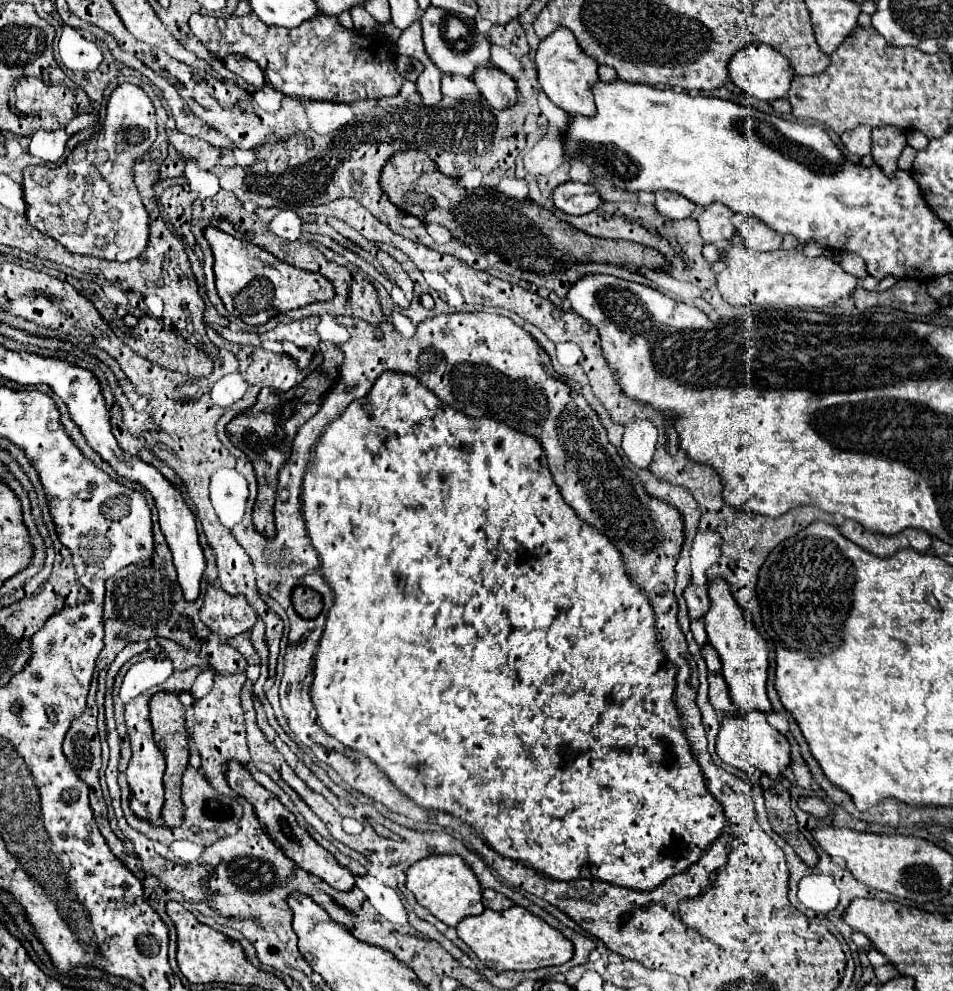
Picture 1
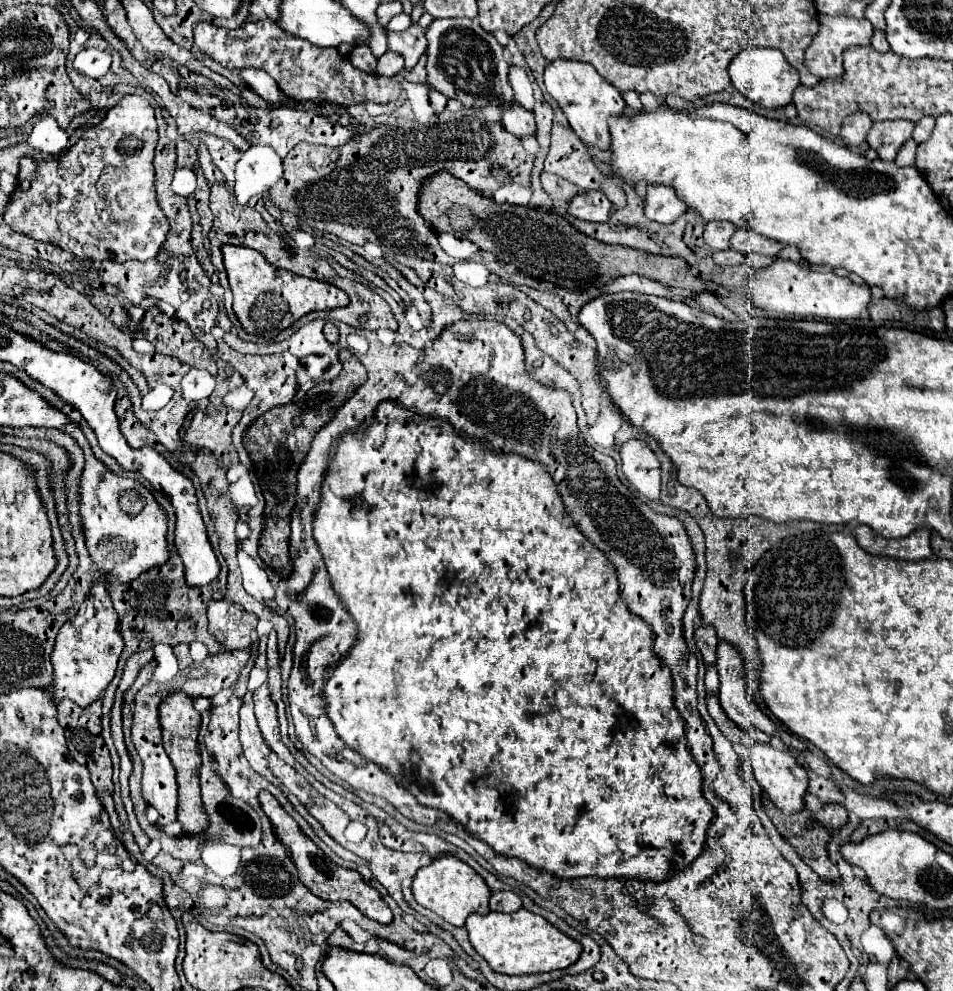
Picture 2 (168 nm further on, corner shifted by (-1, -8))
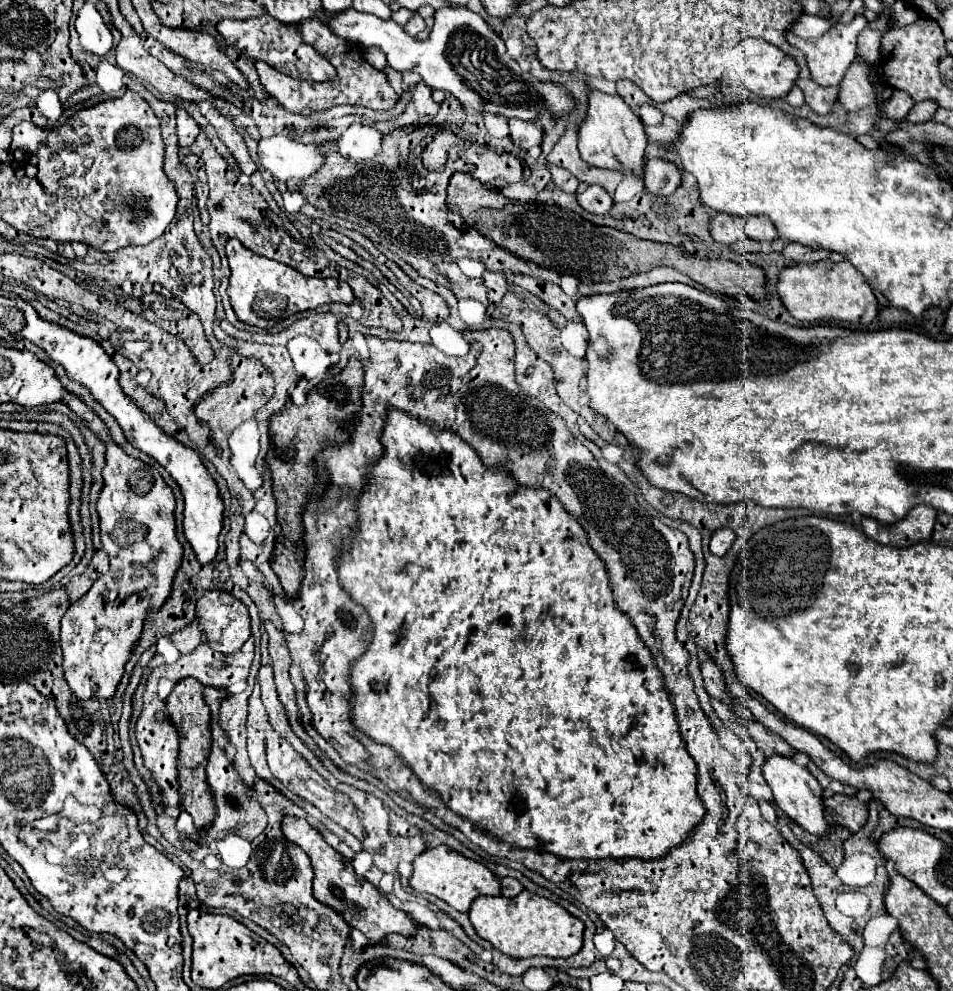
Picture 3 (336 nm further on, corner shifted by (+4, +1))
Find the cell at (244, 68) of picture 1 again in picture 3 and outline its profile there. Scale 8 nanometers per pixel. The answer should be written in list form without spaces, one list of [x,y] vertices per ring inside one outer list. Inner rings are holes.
[[[313,19],[297,23],[297,29],[301,29],[303,42],[312,46],[333,45],[333,65],[337,69],[337,77],[333,81],[325,81],[325,83],[301,81],[301,79],[293,79],[289,75],[277,73],[277,69],[273,69],[271,65],[265,65],[265,61],[257,61],[255,67],[259,71],[261,85],[267,89],[267,93],[271,97],[275,97],[279,101],[279,105],[289,109],[291,113],[303,113],[305,109],[323,111],[323,109],[329,109],[335,105],[363,105],[363,107],[369,107],[375,111],[393,109],[395,103],[399,101],[399,95],[389,85],[387,75],[383,71],[377,71],[375,67],[371,67],[365,61],[363,49],[359,45],[349,45],[349,41],[345,41],[343,37],[335,37],[335,33],[327,25],[323,25],[323,37],[321,37],[317,25],[313,25],[311,21]]]

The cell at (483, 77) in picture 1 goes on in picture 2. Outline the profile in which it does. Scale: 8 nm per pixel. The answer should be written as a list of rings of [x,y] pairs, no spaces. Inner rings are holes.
[[[512,102],[508,106],[500,108],[502,112],[502,124],[508,132],[512,132],[514,136],[524,136],[524,134],[534,134],[536,132],[536,122],[534,122],[534,114],[526,108],[522,108],[518,102]]]

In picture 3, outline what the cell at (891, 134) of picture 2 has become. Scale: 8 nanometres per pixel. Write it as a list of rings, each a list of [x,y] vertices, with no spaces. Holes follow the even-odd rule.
[[[893,91],[893,97],[887,101],[887,105],[881,109],[885,117],[891,117],[895,121],[901,121],[903,117],[907,117],[907,113],[911,111],[911,107],[915,105],[915,101],[905,93],[905,91]]]

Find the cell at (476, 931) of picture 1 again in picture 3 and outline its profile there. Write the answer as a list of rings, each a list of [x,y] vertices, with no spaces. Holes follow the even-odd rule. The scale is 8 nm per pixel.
[[[521,891],[517,897],[477,897],[469,909],[469,917],[483,939],[513,959],[535,955],[569,957],[583,947],[583,921],[531,891]]]

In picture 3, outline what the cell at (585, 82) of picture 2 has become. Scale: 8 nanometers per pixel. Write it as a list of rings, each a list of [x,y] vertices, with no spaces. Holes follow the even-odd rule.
[[[593,89],[589,93],[589,111],[587,119],[579,127],[579,153],[581,159],[593,167],[609,169],[609,171],[629,171],[635,177],[643,179],[645,167],[645,147],[647,135],[641,119],[629,109],[629,105],[619,95],[607,95],[603,91]]]

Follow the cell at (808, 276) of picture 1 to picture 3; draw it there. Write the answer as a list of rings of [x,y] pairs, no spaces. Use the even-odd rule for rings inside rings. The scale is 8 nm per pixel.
[[[817,261],[817,263],[799,263],[787,267],[781,271],[779,277],[779,293],[783,305],[797,321],[815,323],[825,319],[837,319],[837,321],[847,321],[855,327],[863,327],[873,323],[875,317],[879,315],[879,303],[871,285],[847,261],[843,263]]]

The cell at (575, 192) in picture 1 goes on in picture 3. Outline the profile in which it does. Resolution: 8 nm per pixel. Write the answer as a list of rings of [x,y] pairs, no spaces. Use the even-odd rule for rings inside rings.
[[[589,185],[583,193],[577,195],[579,205],[595,215],[603,215],[613,207],[613,199],[609,193],[605,193],[605,189],[601,189],[599,185]]]

